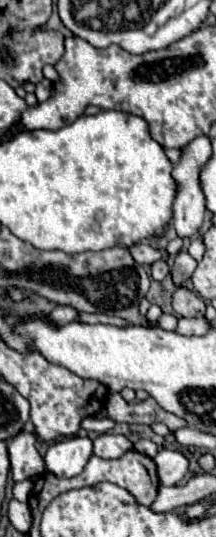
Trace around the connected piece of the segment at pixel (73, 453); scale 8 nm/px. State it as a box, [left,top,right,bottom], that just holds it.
[46,438,92,478]

